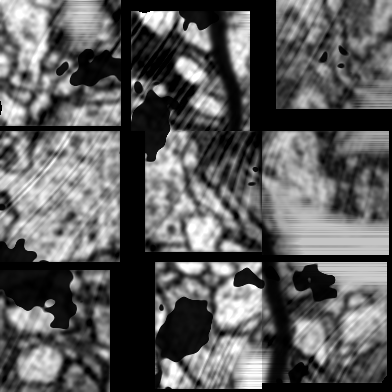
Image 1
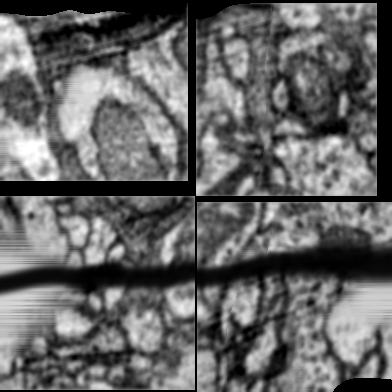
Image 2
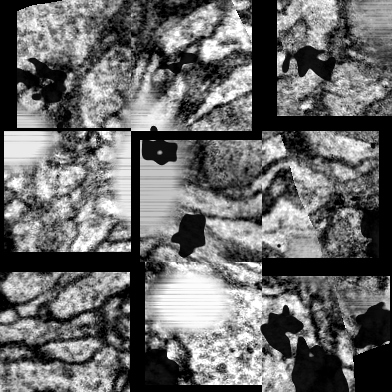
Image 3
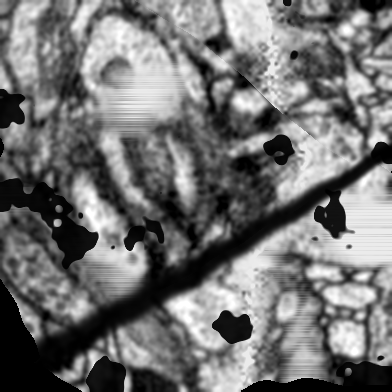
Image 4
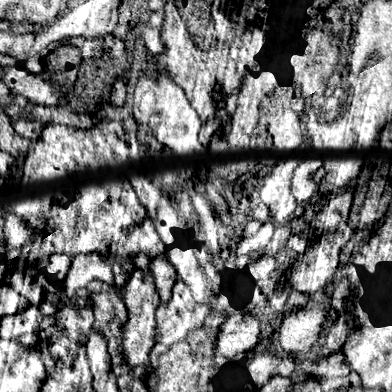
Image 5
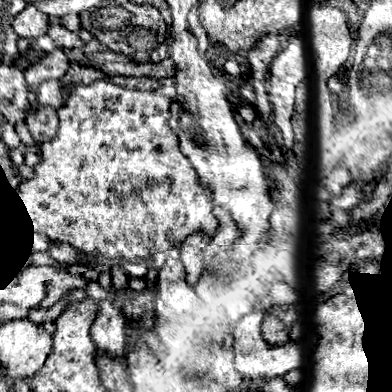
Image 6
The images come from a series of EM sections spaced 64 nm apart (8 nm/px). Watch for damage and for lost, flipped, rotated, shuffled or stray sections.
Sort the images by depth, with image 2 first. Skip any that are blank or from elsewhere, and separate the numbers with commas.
2, 5, 3, 6, 4, 1

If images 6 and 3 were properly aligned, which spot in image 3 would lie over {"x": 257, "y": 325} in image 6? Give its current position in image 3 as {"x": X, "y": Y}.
{"x": 76, "y": 164}

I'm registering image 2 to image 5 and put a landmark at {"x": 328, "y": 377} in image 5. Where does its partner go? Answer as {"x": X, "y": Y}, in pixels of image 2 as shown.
{"x": 41, "y": 364}

